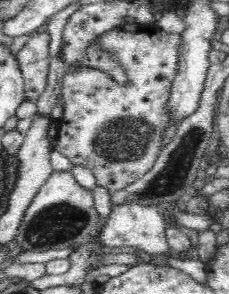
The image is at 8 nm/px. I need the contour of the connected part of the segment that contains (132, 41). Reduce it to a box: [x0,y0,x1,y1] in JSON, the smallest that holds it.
[52,23,181,191]

